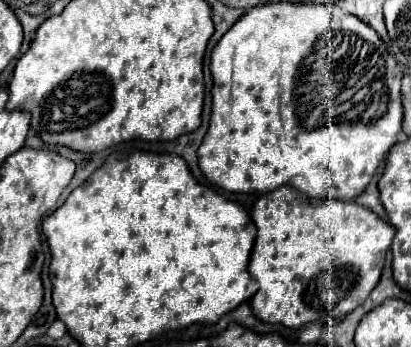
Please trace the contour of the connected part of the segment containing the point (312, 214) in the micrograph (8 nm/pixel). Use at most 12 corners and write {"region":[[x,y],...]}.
{"region":[[262,195],[250,301],[264,323],[342,319],[392,225],[354,201]]}

